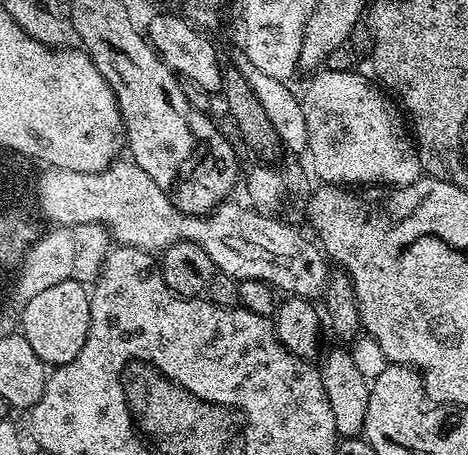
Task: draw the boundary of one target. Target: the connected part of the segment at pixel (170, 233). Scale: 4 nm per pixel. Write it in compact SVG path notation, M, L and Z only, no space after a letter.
M124 158L113 161L110 167L98 172L72 171L62 167L47 167L42 171L44 172L39 176L36 186L38 206L43 216L52 221L50 223L53 225L68 227L100 224L119 245L151 252L161 251L176 244L179 240L194 242L202 246L206 254L210 254L210 262L214 262L217 273L230 275L236 281L261 280L274 290L279 290L281 293L284 291L284 294L288 296L300 296L304 300L319 301L328 287L330 264L319 243L311 239L308 241L294 225L283 224L282 221L268 216L272 214L265 214L255 207L243 208L240 204L225 202L219 204L206 216L191 216L180 212L173 206L167 192L162 191L161 187L141 167Z

